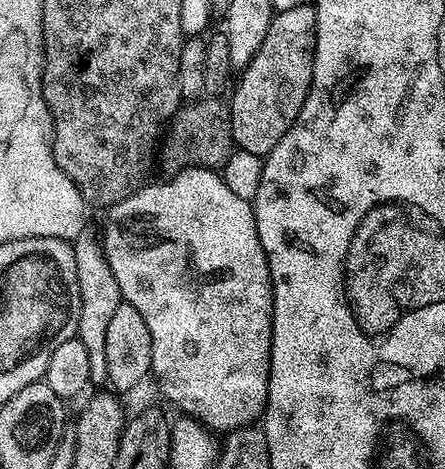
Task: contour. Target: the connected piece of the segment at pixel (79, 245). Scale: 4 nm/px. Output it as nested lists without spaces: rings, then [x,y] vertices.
[[[83,232],[72,243],[76,256],[76,284],[80,288],[80,324],[77,337],[88,348],[88,364],[92,367],[90,373],[91,383],[105,383],[108,372],[108,360],[104,358],[104,344],[108,337],[108,324],[112,315],[122,303],[120,284],[116,284],[116,275],[113,274],[108,260],[102,254],[99,239]]]

